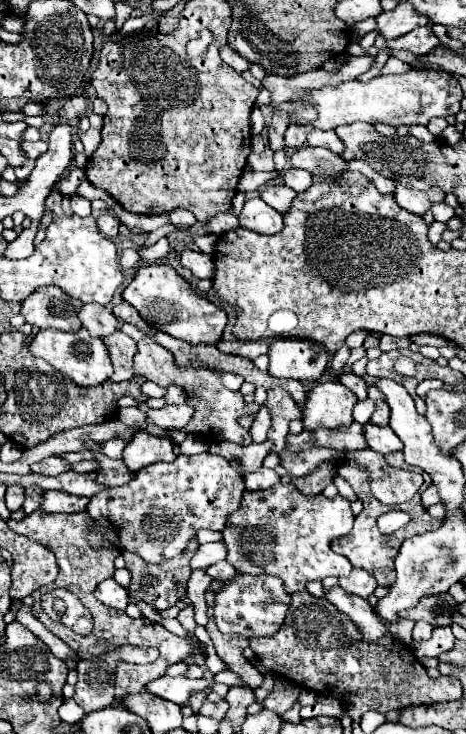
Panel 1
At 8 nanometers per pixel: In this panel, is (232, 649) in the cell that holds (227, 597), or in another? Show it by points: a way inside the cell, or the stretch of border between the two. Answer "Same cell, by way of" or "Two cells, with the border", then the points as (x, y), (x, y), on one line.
Two cells, with the border (216, 592), (214, 615), (215, 623), (217, 624), (219, 631), (222, 634), (237, 634), (243, 637), (250, 638)

